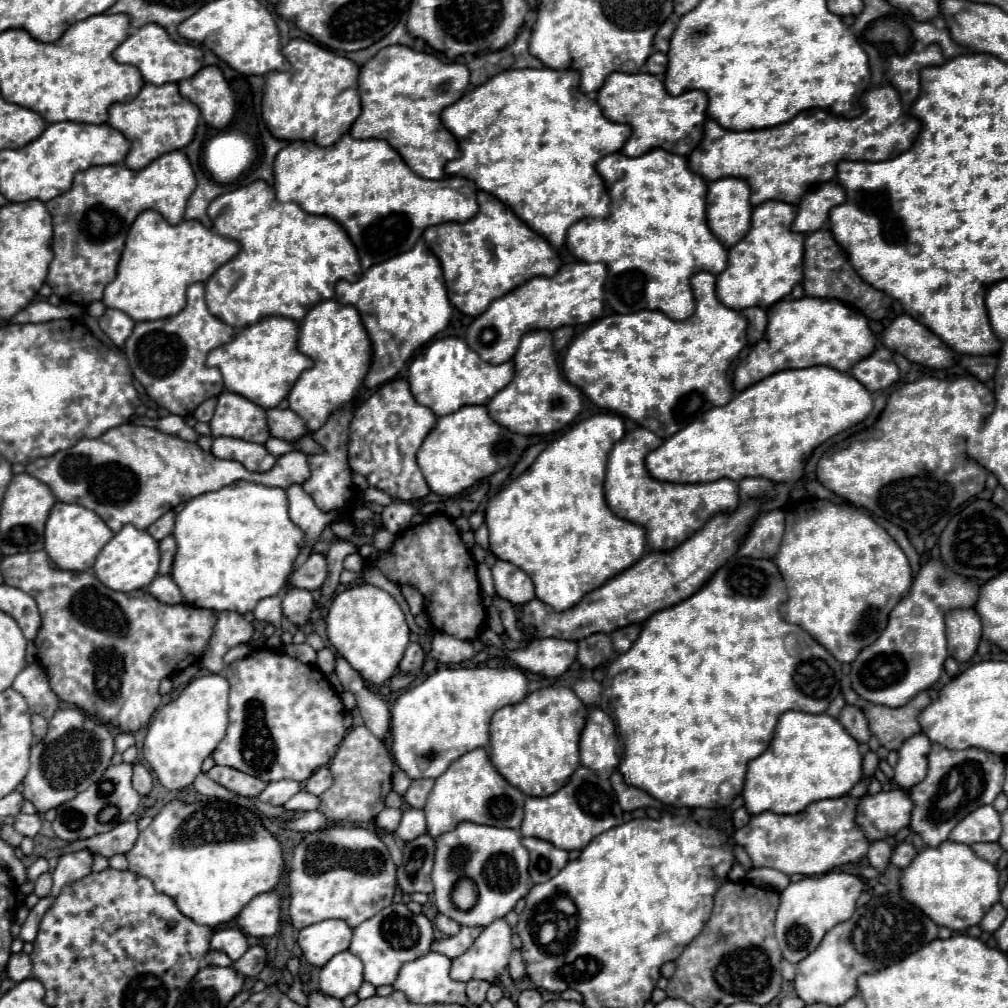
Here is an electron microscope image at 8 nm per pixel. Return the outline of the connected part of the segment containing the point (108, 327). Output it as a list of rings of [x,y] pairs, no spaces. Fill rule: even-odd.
[[[106,309],[106,313],[98,319],[98,325],[100,325],[100,329],[102,329],[118,347],[122,347],[124,341],[128,339],[128,333],[132,333],[134,321],[132,321],[126,313],[120,313],[118,309]]]

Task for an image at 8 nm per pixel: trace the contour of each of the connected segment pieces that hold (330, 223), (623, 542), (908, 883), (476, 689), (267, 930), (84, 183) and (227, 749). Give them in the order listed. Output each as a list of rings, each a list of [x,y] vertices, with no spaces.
[[[254,181],[246,187],[240,187],[236,191],[216,197],[208,207],[208,217],[212,219],[214,229],[222,237],[228,237],[240,243],[238,257],[226,267],[220,267],[204,285],[206,305],[210,313],[234,329],[248,327],[260,321],[262,317],[270,317],[270,315],[302,321],[304,313],[312,305],[334,297],[336,281],[342,281],[342,279],[358,281],[362,275],[358,253],[352,241],[348,241],[348,235],[344,233],[344,229],[334,219],[324,215],[310,215],[302,211],[302,207],[296,203],[276,201],[274,191],[266,181]]]
[[[594,415],[570,431],[556,437],[538,455],[538,459],[508,487],[498,491],[486,505],[486,527],[490,531],[490,551],[516,567],[534,581],[536,599],[550,605],[554,611],[574,607],[586,593],[600,587],[610,577],[622,573],[646,551],[646,537],[640,525],[616,517],[604,501],[604,473],[608,453],[616,441],[624,437],[624,421],[618,415]]]
[[[944,841],[940,847],[926,847],[900,875],[900,895],[926,913],[936,925],[952,931],[966,931],[978,925],[984,913],[1000,899],[998,871],[992,863],[980,861],[968,845]]]
[[[458,667],[458,669],[438,669],[426,681],[414,685],[402,693],[394,707],[390,719],[392,733],[392,755],[398,767],[410,779],[436,779],[440,777],[452,761],[476,747],[488,747],[488,727],[494,711],[520,703],[528,693],[528,679],[520,669],[484,669],[484,667]]]
[[[262,893],[254,897],[234,919],[242,933],[250,937],[270,937],[278,931],[276,923],[280,921],[280,899],[274,893]]]
[[[182,151],[164,153],[142,171],[132,171],[124,165],[104,165],[76,173],[72,187],[46,203],[54,225],[54,261],[46,279],[52,293],[80,307],[100,301],[106,283],[116,275],[124,239],[138,213],[156,209],[170,225],[176,225],[182,221],[186,201],[194,189],[194,171]]]
[[[260,647],[248,657],[228,665],[224,677],[230,683],[230,725],[226,737],[212,753],[216,765],[228,765],[270,783],[282,779],[306,781],[316,769],[330,763],[346,735],[344,705],[318,667],[304,665],[276,649]]]

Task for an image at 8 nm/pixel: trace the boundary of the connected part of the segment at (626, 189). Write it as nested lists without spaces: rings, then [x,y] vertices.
[[[652,149],[644,157],[624,157],[622,153],[612,153],[598,161],[596,171],[604,179],[604,185],[606,185],[606,191],[610,197],[610,215],[606,219],[582,219],[582,221],[574,223],[566,237],[568,251],[580,261],[600,261],[606,265],[608,275],[606,275],[606,283],[604,283],[604,295],[606,295],[606,303],[616,313],[634,313],[634,311],[642,311],[642,309],[656,309],[656,311],[666,313],[670,319],[678,319],[678,321],[688,319],[694,313],[694,295],[690,289],[690,277],[698,271],[708,271],[712,275],[718,275],[726,269],[726,249],[724,249],[724,245],[720,245],[720,241],[716,241],[716,237],[712,237],[712,231],[706,225],[706,199],[704,199],[706,197],[706,181],[700,181],[700,177],[696,177],[696,173],[692,173],[688,169],[686,157],[668,153],[664,149]]]

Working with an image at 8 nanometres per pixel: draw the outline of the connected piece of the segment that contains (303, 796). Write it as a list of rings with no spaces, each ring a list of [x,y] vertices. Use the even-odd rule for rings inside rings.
[[[298,791],[290,801],[284,803],[286,811],[312,811],[320,805],[320,799],[316,795],[310,795],[306,791]]]

